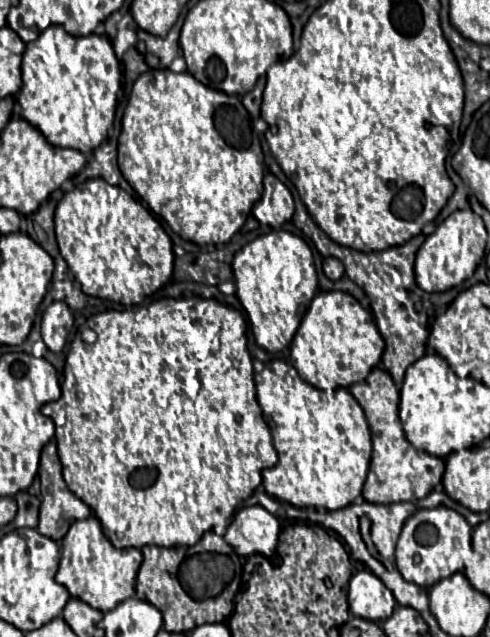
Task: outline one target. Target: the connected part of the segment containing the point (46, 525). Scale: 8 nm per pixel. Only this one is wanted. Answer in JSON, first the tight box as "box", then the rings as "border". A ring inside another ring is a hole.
{"box":[38,441,90,541],"border":[[[50,441],[44,449],[42,449],[42,457],[40,457],[40,469],[38,469],[38,475],[40,475],[40,481],[42,481],[42,505],[40,505],[40,525],[38,525],[38,531],[54,541],[60,541],[68,527],[74,523],[74,521],[80,521],[80,519],[86,519],[90,515],[90,507],[80,501],[66,485],[66,481],[62,479],[62,465],[60,465],[60,459],[56,455],[56,441]]]}

